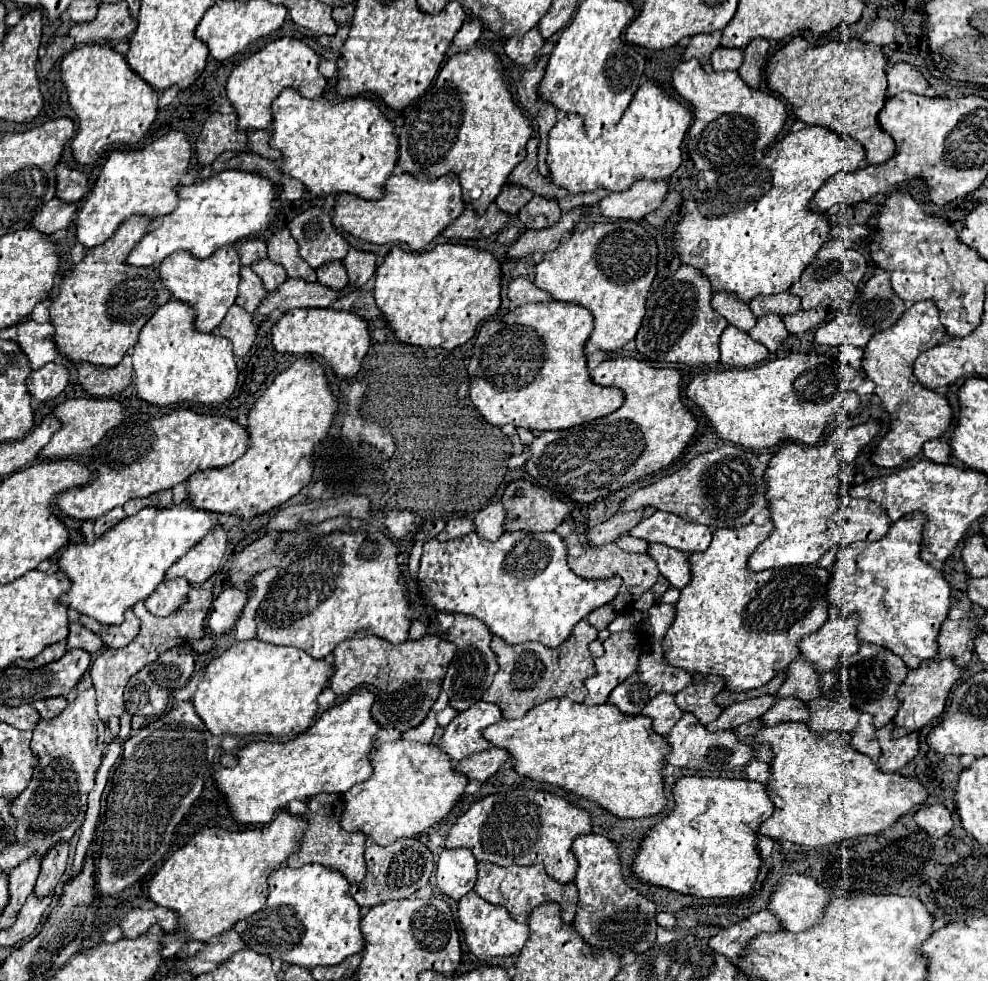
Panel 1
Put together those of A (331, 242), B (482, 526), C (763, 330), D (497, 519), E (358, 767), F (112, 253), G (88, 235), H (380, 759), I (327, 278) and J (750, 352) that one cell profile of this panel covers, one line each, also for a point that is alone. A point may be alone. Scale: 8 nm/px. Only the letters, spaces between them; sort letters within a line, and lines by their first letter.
A
B D
C
E
F
G
H
I
J

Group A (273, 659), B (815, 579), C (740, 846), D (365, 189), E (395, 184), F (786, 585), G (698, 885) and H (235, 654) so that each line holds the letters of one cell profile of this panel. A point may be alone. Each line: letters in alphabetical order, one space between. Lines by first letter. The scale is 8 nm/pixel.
A H
B F
C G
D
E

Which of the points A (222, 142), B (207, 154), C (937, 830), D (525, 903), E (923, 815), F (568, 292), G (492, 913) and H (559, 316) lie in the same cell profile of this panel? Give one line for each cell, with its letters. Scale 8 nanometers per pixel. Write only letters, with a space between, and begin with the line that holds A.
A B
C E
D
F
G
H

